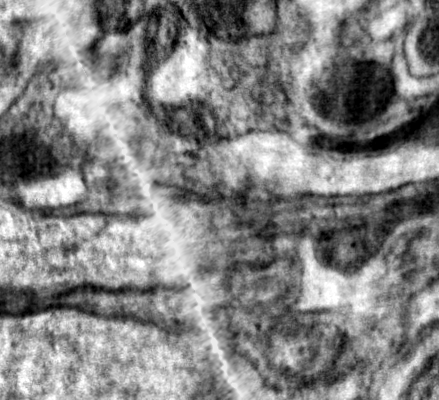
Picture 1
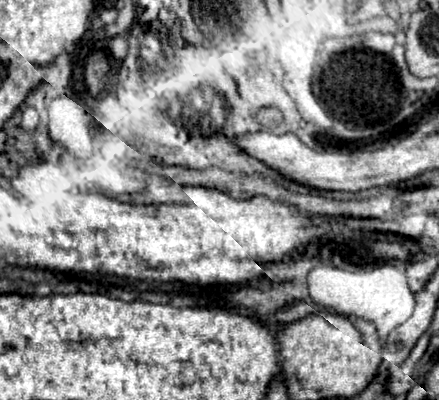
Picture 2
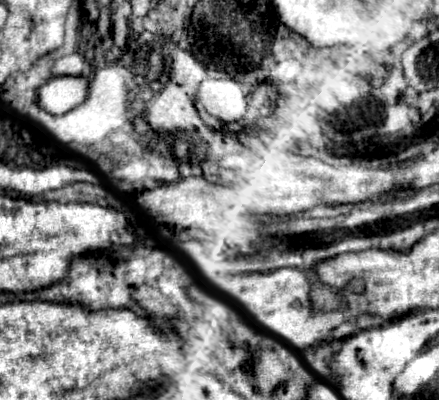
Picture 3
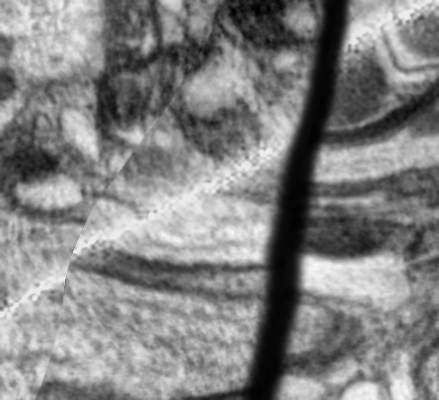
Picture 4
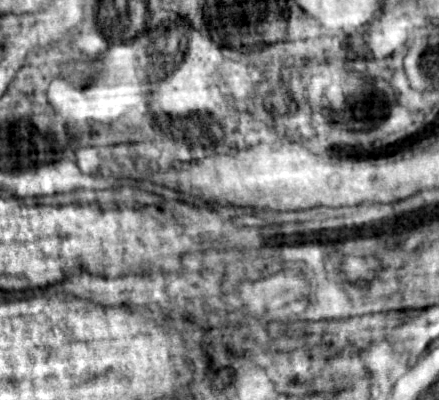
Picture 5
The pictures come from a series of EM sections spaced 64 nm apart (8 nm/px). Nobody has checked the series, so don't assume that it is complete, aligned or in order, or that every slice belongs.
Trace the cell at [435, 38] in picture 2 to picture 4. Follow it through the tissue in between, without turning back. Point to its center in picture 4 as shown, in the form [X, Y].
[423, 35]

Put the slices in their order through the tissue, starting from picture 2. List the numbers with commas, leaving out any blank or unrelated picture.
2, 4, 1, 5, 3

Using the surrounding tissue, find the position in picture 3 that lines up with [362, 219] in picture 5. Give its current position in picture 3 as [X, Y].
[356, 222]

